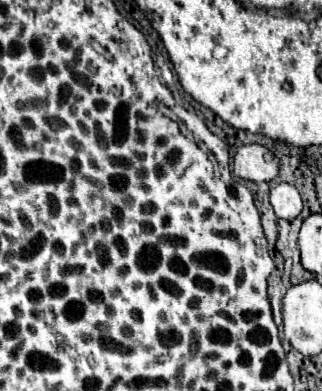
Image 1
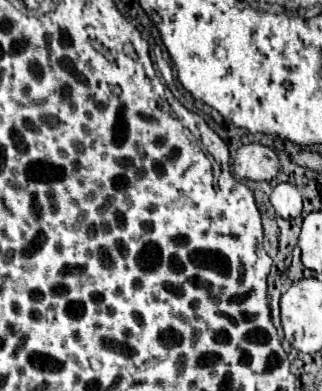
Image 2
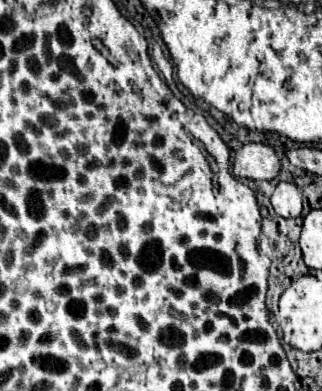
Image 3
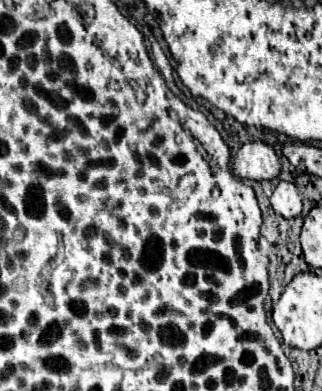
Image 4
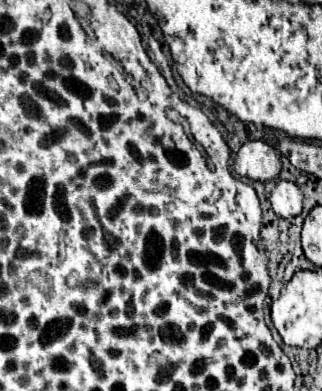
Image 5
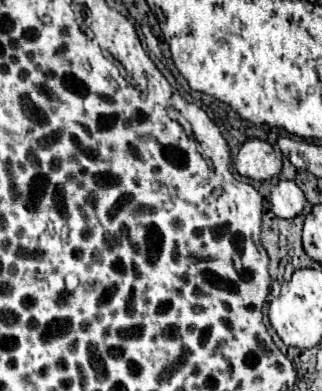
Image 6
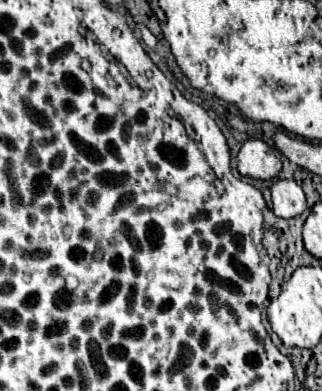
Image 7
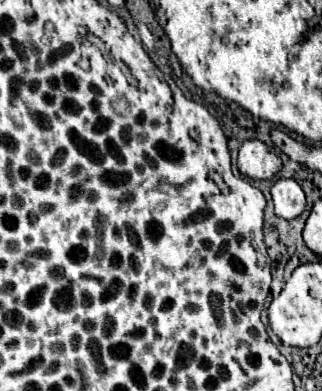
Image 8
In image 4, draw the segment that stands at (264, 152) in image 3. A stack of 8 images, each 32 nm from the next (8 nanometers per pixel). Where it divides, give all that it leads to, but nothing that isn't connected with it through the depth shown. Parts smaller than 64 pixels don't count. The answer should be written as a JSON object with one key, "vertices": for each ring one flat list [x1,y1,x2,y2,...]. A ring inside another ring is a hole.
{"vertices":[[264,142,244,144,232,160,232,172,238,178,250,180,272,180,280,174,280,158,274,148]]}

